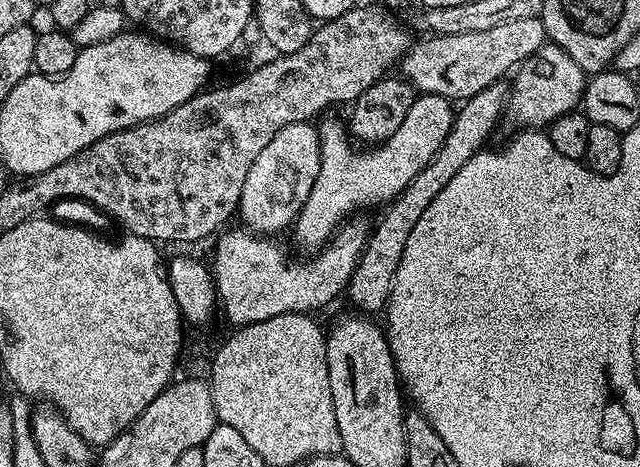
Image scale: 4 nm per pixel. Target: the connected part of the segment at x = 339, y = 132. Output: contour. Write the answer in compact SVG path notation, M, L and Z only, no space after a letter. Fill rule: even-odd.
M418 94L412 108L408 108L408 116L404 116L404 124L400 124L400 128L396 128L396 132L388 136L386 142L375 145L373 149L363 149L366 150L363 154L357 150L359 147L352 141L343 123L341 126L334 118L328 119L327 122L319 121L317 123L320 152L319 175L316 176L316 184L312 184L312 192L308 192L308 200L304 200L304 208L300 208L294 220L292 235L294 234L295 240L302 246L321 248L333 239L343 223L362 212L358 210L370 210L373 206L382 208L393 202L397 194L404 192L404 188L408 188L416 172L420 172L420 168L424 168L430 163L432 156L436 156L436 152L442 147L452 128L455 113L451 99L441 98L435 94Z

